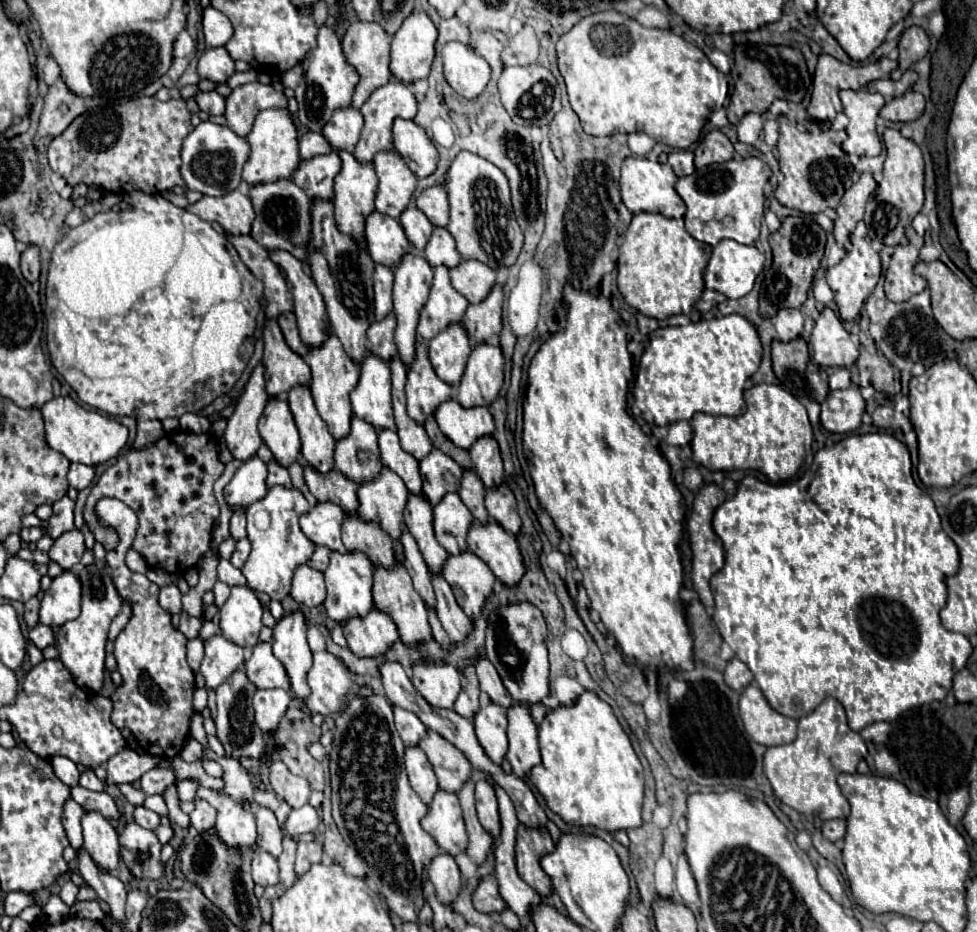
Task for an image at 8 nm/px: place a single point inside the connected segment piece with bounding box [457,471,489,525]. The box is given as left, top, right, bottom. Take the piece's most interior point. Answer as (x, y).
(472, 492)

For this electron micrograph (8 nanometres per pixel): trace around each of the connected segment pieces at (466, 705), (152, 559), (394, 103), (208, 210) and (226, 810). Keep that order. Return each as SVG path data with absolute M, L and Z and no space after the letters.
M467 667L463 671L467 685L461 689L457 701L455 701L455 711L465 717L465 719L473 719L473 715L479 711L479 681L475 675L475 667Z
M183 431L165 435L143 451L131 449L101 475L87 499L83 513L85 523L91 527L95 539L103 543L106 551L113 550L119 542L118 535L99 523L95 505L103 497L117 497L139 517L133 549L147 559L149 567L175 575L185 573L215 547L213 525L219 519L219 505L213 495L213 483L223 473L223 467L225 465L219 461L217 441L213 435L195 435Z
M389 81L387 85L379 87L373 91L373 95L367 99L367 103L361 107L361 115L365 117L365 125L363 125L363 131L361 131L361 141L357 143L357 149L355 149L355 159L359 163L373 163L373 157L379 153L379 151L391 151L391 127L393 127L393 121L397 117L401 119L415 119L417 115L417 101L411 93L411 89L399 81Z
M241 191L223 197L203 197L187 209L209 223L217 221L229 235L249 235L255 219L251 199L241 195Z
M201 787L197 797L211 803L217 809L217 833L229 847L253 847L257 839L255 815L249 801L237 801L225 793Z

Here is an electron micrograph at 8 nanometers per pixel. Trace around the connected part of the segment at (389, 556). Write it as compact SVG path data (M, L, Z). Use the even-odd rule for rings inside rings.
M347 517L343 521L343 545L347 551L361 551L363 555L369 555L371 563L385 563L385 567L393 567L395 563L393 543L377 523Z

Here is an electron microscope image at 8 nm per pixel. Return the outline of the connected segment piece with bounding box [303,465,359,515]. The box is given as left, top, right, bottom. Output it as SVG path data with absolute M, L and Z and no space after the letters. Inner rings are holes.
M307 465L303 469L305 469L305 483L309 491L317 497L317 501L337 503L343 511L353 511L353 515L357 515L357 487L359 487L357 483L353 483L339 471L321 475Z

